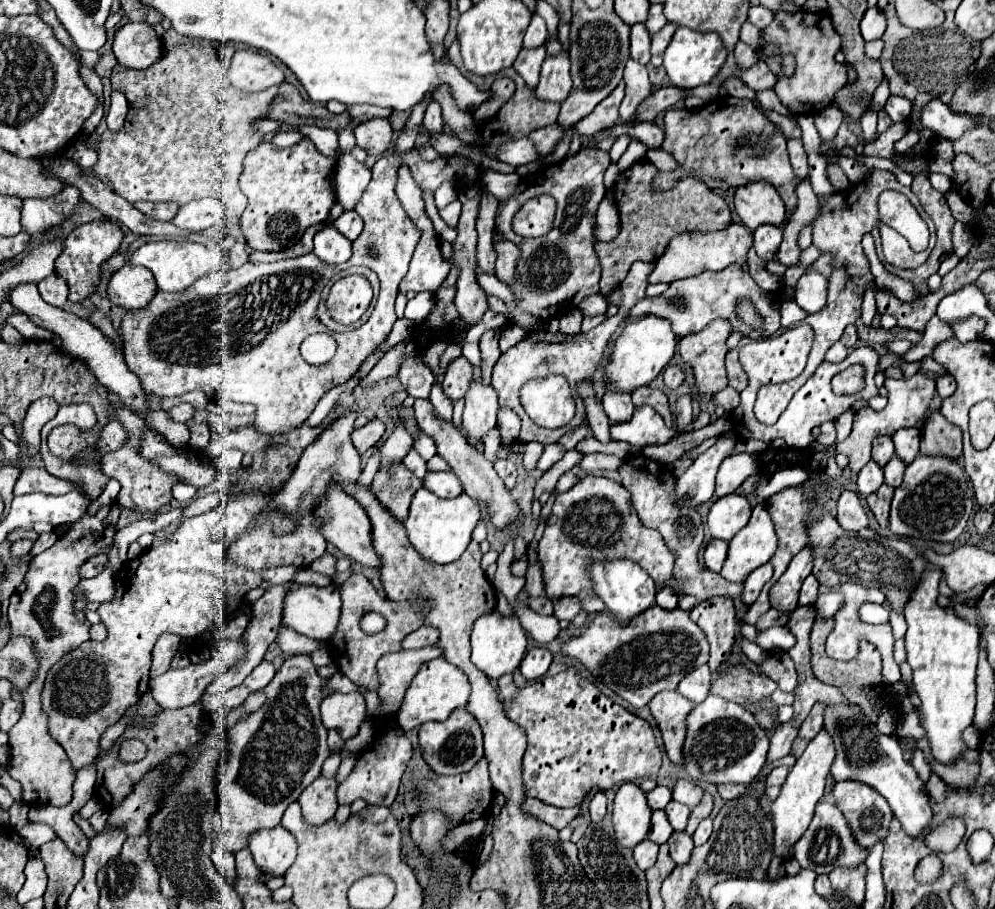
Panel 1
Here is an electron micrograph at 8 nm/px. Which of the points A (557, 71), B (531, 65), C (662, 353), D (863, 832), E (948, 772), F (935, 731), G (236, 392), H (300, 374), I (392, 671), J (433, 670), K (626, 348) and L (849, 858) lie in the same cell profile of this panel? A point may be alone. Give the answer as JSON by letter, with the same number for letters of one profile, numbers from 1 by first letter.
{"A":1,"B":2,"C":3,"D":4,"E":5,"F":6,"G":7,"H":7,"I":8,"J":9,"K":3,"L":10}

